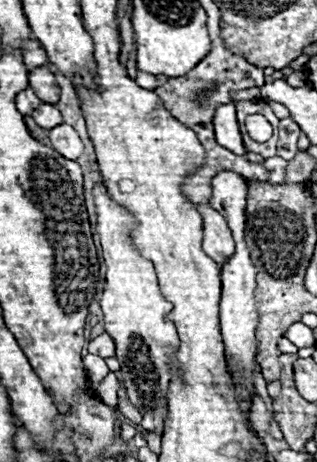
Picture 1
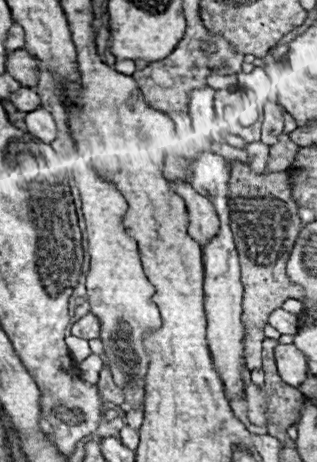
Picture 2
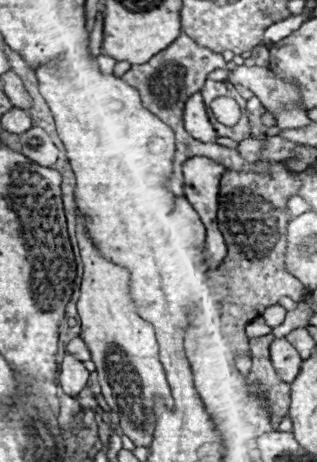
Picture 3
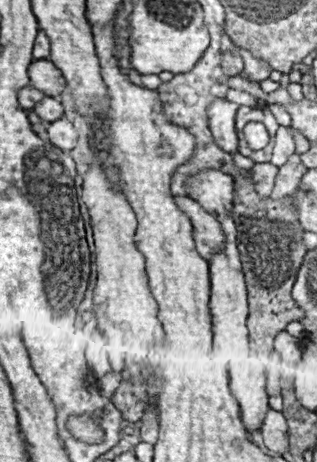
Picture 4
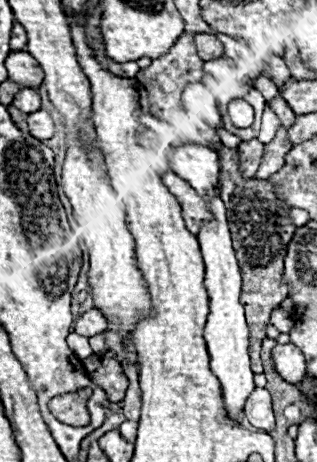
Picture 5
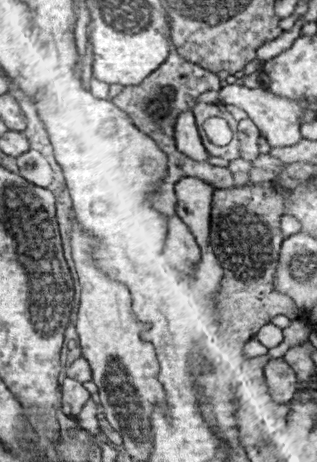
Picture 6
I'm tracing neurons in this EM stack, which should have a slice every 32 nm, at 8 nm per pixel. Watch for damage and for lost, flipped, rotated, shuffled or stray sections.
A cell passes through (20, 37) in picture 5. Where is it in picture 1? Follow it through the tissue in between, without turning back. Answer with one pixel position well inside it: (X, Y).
(35, 56)

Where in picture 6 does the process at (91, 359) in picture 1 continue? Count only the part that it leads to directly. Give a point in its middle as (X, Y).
(75, 398)

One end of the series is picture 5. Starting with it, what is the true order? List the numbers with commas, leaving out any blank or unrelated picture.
5, 4, 2, 1, 6, 3

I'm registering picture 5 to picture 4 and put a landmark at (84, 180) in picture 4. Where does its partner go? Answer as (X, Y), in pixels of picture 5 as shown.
(65, 170)

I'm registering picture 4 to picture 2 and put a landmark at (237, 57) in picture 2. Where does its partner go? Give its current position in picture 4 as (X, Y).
(261, 74)

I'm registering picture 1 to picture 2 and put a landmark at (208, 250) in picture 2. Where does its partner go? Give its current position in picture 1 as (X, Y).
(224, 266)

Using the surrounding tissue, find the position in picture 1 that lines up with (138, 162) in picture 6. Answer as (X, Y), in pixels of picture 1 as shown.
(179, 154)

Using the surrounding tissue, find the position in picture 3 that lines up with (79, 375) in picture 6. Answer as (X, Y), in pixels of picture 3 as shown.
(79, 353)

